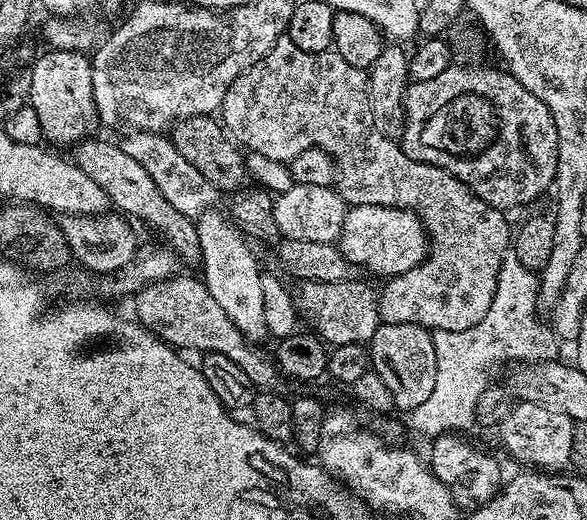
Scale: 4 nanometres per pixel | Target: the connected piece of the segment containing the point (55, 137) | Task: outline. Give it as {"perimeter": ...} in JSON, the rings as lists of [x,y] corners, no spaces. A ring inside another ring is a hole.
{"perimeter":[[[49,49],[31,66],[28,105],[39,115],[42,138],[53,147],[76,147],[90,140],[99,129],[95,91],[91,87],[92,60],[80,49]]]}

